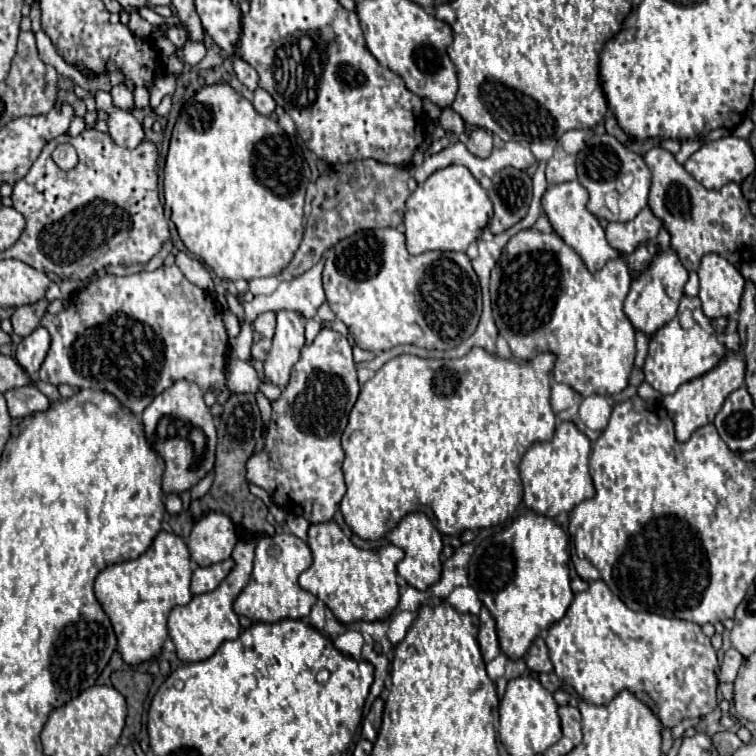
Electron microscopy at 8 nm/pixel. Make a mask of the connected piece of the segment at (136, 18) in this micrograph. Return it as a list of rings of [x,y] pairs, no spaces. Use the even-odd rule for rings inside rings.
[[[132,8],[128,29],[130,29],[136,37],[140,37],[140,39],[148,39],[151,35],[152,26],[148,23],[148,21],[140,17],[137,8]]]

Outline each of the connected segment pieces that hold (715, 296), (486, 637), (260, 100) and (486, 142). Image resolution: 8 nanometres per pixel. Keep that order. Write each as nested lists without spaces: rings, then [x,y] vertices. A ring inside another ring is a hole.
[[[716,253],[704,255],[700,269],[700,301],[704,315],[710,319],[728,317],[738,311],[744,291],[744,277],[740,271]]]
[[[482,607],[480,611],[480,633],[478,633],[478,643],[480,643],[480,651],[486,663],[490,663],[494,657],[500,655],[500,643],[498,643],[498,635],[496,635],[496,621],[490,615],[490,611],[486,607]]]
[[[256,89],[256,91],[254,91],[252,103],[254,103],[254,109],[256,109],[258,113],[262,113],[262,115],[270,115],[270,113],[274,113],[274,109],[276,109],[276,101],[274,101],[272,95],[268,95],[264,89]]]
[[[474,129],[470,133],[470,139],[466,143],[468,151],[472,151],[472,155],[480,157],[480,159],[486,159],[490,153],[492,153],[492,135],[484,129]]]

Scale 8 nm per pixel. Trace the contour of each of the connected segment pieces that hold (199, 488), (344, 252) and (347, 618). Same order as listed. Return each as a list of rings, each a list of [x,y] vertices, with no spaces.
[[[214,471],[209,472],[197,485],[191,489],[191,499],[203,497],[209,490],[214,479]]]
[[[398,229],[360,231],[360,233],[354,233],[352,237],[342,239],[340,243],[336,243],[330,249],[326,265],[324,265],[324,291],[326,291],[326,301],[330,303],[330,309],[336,313],[336,317],[340,321],[346,323],[356,345],[360,345],[362,349],[374,351],[374,353],[380,353],[380,351],[386,351],[386,349],[392,349],[392,347],[404,345],[404,343],[412,343],[412,345],[418,345],[424,349],[440,349],[440,351],[452,349],[452,347],[460,345],[464,339],[468,339],[468,335],[472,335],[472,331],[476,331],[478,319],[482,313],[482,293],[480,293],[480,285],[478,285],[478,279],[476,279],[476,273],[472,269],[468,255],[466,253],[442,253],[442,251],[426,251],[422,255],[410,255],[404,245],[404,233],[400,233]]]
[[[336,521],[310,525],[308,547],[314,561],[300,575],[300,587],[324,601],[340,623],[350,625],[354,621],[380,621],[390,617],[400,599],[396,573],[396,563],[404,557],[400,547],[384,545],[372,551],[364,551],[344,535]]]

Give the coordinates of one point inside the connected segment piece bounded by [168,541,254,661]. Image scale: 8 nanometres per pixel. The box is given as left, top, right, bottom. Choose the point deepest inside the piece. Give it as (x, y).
(197, 629)

